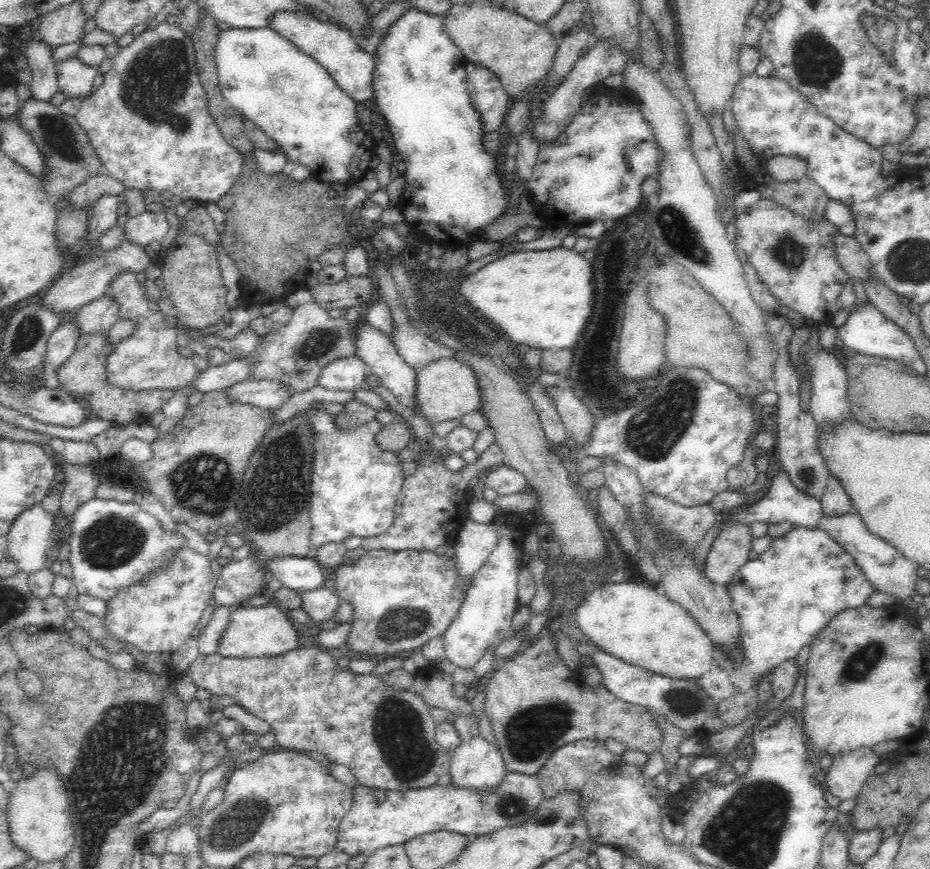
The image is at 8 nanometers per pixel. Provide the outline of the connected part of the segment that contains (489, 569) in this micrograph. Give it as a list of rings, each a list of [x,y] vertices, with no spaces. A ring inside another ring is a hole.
[[[497,513],[494,517],[489,526],[499,537],[496,546],[488,560],[470,579],[468,590],[465,591],[465,600],[442,635],[445,658],[460,668],[473,669],[490,647],[498,645],[513,634],[511,624],[520,606],[517,578],[520,568],[525,567],[520,565],[522,546],[527,532],[531,531],[530,523],[537,522],[531,516],[516,513]]]

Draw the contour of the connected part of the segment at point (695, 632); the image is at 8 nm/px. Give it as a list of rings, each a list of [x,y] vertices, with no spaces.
[[[646,580],[644,582],[610,582],[590,591],[574,612],[575,626],[587,636],[590,644],[594,644],[602,652],[647,671],[674,679],[691,680],[707,673],[712,665],[712,639],[680,604],[664,594],[660,596],[655,584]]]

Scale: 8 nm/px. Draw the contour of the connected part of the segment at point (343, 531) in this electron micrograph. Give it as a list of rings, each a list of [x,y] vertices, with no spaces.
[[[319,404],[308,407],[305,411],[307,420],[311,422],[313,429],[313,481],[310,485],[311,491],[311,547],[318,548],[330,542],[340,543],[350,536],[360,536],[372,538],[384,534],[390,529],[395,518],[396,502],[399,493],[402,491],[405,482],[403,466],[398,462],[397,454],[380,449],[376,445],[376,434],[380,432],[381,426],[376,419],[370,419],[359,427],[352,426],[346,432],[346,428],[341,428],[339,420],[334,427],[334,416],[331,416],[327,405]]]

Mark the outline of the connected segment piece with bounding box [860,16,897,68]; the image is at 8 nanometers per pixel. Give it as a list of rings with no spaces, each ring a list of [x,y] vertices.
[[[866,16],[860,18],[866,30],[868,40],[886,58],[891,68],[896,67],[894,62],[894,44],[896,43],[896,25],[890,19]]]

